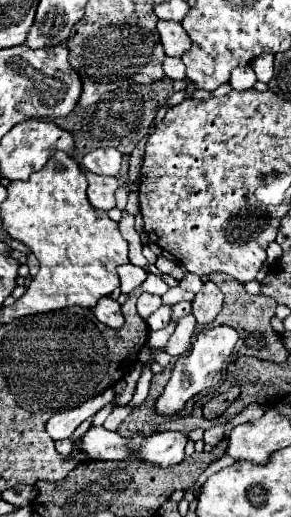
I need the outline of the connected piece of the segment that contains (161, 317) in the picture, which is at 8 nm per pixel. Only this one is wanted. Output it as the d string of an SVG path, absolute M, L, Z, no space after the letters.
M162 305L156 313L152 313L148 319L146 319L146 323L148 323L148 327L150 329L164 329L166 325L168 325L168 321L170 321L170 313L172 313L172 307L166 307L166 305Z

